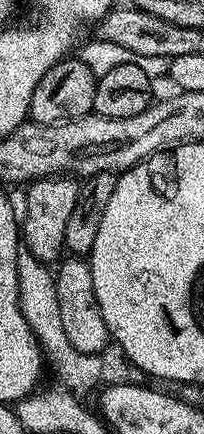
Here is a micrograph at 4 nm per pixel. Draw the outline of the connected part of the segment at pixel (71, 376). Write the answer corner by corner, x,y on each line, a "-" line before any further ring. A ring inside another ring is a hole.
19,249
16,256
16,276
18,277
18,303
28,328
36,336
45,359
54,364
63,387
71,392
90,390
102,378
102,358
97,354
81,354
72,348
72,340
64,333
64,324
60,324
60,304
56,300
55,271
47,263
36,260
32,252

